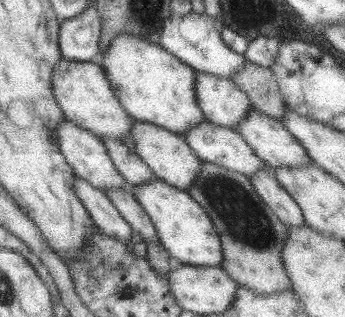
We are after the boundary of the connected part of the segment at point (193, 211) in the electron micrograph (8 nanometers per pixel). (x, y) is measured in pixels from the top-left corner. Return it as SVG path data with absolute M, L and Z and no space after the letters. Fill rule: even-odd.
M154 178L150 182L134 185L131 193L152 219L160 237L160 244L172 258L178 258L183 264L192 264L192 266L221 266L224 253L216 225L186 191L160 178Z

